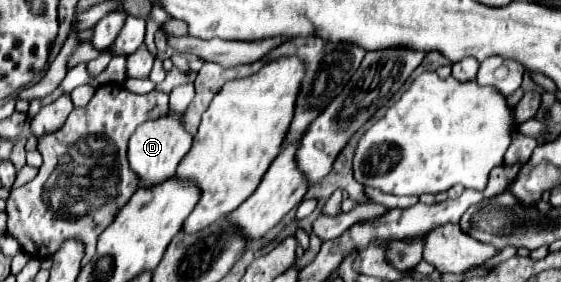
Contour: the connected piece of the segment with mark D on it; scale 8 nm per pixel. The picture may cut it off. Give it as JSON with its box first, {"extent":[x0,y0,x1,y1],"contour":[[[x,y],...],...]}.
{"extent":[128,109,192,187],"contour":[[[170,109],[160,119],[150,119],[138,125],[134,135],[130,137],[128,159],[130,159],[132,171],[140,175],[140,187],[150,187],[172,177],[176,173],[178,163],[190,151],[190,147],[192,147],[192,135],[184,129],[184,113]]]}

